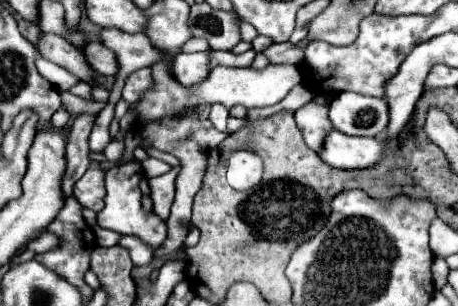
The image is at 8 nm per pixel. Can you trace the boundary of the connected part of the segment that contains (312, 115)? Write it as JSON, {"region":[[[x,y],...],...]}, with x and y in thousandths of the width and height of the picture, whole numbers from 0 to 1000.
{"region":[[[688,324],[644,363],[644,402],[648,402],[653,428],[662,435],[666,467],[683,493],[701,487],[710,441],[727,422],[727,408],[718,402],[718,382],[714,382],[714,343],[697,337]]]}

